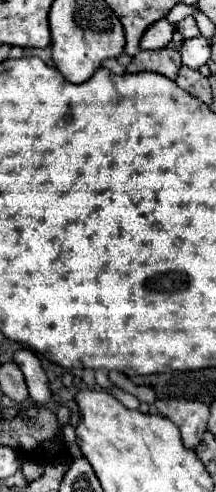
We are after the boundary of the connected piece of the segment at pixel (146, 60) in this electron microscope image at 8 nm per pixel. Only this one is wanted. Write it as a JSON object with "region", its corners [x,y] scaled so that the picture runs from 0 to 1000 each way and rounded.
{"region":[[[764,93],[745,102],[653,102],[616,126],[588,134],[588,146],[727,146],[792,163],[819,159],[819,146],[838,138],[838,110],[801,93]]]}

